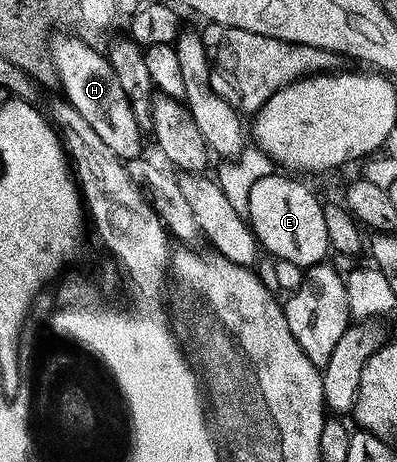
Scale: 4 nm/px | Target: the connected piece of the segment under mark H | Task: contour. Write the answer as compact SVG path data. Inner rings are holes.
M57 33L50 38L49 59L61 78L64 98L79 109L79 117L89 122L91 129L95 129L96 135L107 144L111 153L123 161L140 159L143 155L143 132L131 113L131 101L127 101L127 93L123 93L123 85L119 85L119 77L108 58L93 47L96 46L72 33Z

